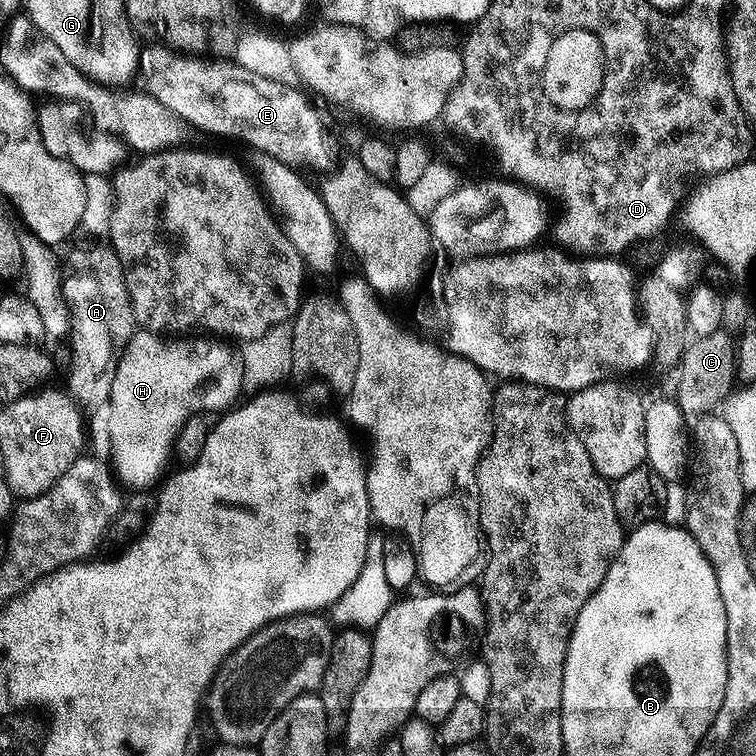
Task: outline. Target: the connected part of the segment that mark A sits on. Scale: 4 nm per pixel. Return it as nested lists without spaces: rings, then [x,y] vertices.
[[[111,243],[84,244],[66,260],[63,286],[69,307],[72,342],[72,369],[68,372],[67,391],[81,409],[100,408],[109,403],[116,373],[118,349],[127,344],[129,330],[137,327],[130,294],[126,290],[124,267]]]

